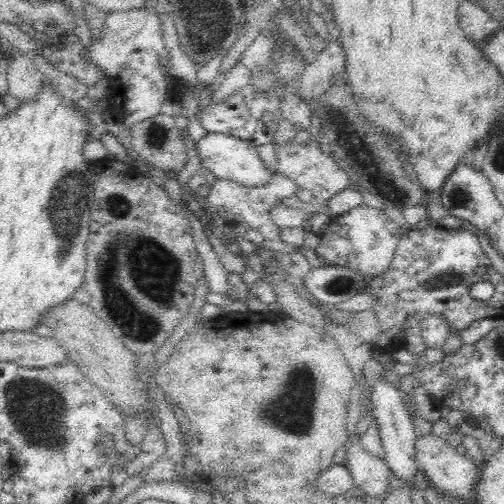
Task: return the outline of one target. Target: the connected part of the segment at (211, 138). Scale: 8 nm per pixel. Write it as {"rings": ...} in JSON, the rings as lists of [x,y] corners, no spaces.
{"rings":[[[208,133],[204,139],[196,142],[196,150],[201,159],[201,165],[217,178],[227,179],[246,186],[260,186],[268,183],[273,176],[261,162],[257,148],[247,144],[244,140],[221,133]]]}

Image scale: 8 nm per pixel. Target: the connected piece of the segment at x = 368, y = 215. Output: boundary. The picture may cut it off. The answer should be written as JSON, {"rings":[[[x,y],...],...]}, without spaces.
{"rings":[[[362,203],[328,222],[319,235],[321,242],[314,252],[326,264],[350,268],[367,277],[378,276],[388,270],[402,234],[398,224],[382,209]]]}

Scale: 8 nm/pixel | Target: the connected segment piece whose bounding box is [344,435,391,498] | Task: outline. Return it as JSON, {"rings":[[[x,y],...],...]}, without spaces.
{"rings":[[[358,436],[347,439],[345,467],[355,484],[370,497],[382,497],[388,488],[388,476],[391,470],[384,460],[367,453]]]}

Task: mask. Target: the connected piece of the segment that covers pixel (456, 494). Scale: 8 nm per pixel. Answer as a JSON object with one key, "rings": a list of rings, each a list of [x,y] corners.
{"rings":[[[433,432],[417,437],[414,444],[414,460],[417,470],[422,473],[430,486],[443,493],[448,500],[470,501],[474,497],[473,488],[480,480],[480,459],[475,454],[461,454],[459,448],[449,445]]]}

